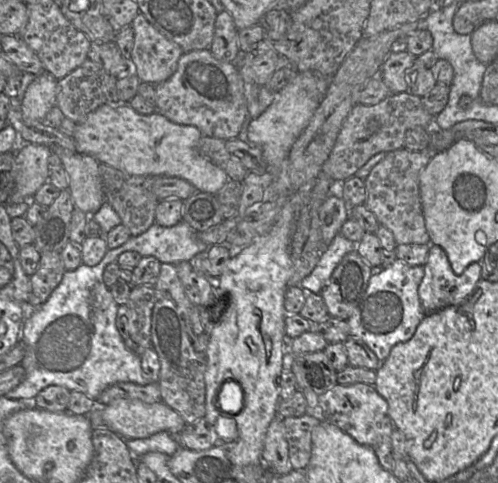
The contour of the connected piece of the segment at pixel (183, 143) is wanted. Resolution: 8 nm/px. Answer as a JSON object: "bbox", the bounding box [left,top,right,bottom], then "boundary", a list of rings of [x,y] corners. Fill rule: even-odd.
{"bbox":[73,103,229,195],"boundary":[[[126,103],[104,104],[91,112],[83,122],[76,123],[76,125],[73,139],[77,153],[90,155],[99,163],[107,164],[127,174],[178,177],[191,183],[197,191],[214,195],[229,180],[223,169],[199,153],[198,144],[203,134],[197,127],[174,123],[157,111],[144,115],[136,112]]]}

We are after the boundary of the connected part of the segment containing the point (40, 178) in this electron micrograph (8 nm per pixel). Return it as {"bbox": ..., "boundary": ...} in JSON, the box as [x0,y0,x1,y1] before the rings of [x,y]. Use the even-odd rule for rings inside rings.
{"bbox":[7,143,52,203],"boundary":[[[27,143],[15,153],[15,188],[7,203],[32,200],[33,195],[49,178],[49,157],[52,148],[46,145]]]}

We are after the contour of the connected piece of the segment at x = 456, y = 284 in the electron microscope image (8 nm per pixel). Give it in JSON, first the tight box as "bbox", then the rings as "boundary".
{"bbox":[418,244,481,314],"boundary":[[[430,244],[424,276],[418,295],[425,314],[462,303],[481,279],[481,263],[471,263],[461,275],[456,275],[446,252]]]}

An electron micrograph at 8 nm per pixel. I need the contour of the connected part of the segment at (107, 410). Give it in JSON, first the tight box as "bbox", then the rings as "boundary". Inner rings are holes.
{"bbox":[101,398,186,439],"boundary":[[[118,398],[104,406],[101,416],[104,425],[123,439],[147,438],[161,431],[178,435],[186,426],[180,414],[163,401],[145,403],[139,399]]]}

